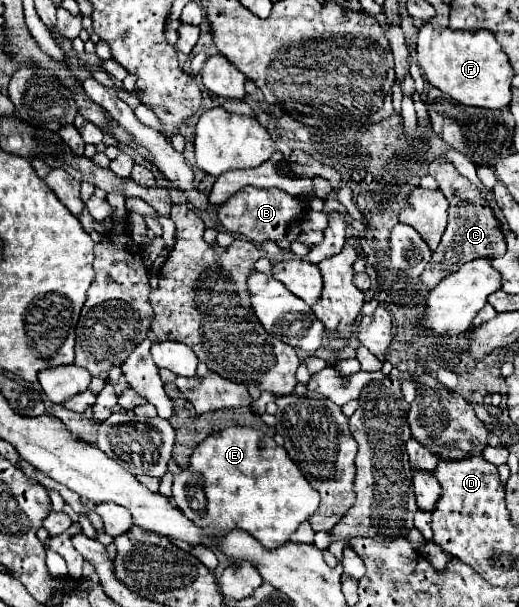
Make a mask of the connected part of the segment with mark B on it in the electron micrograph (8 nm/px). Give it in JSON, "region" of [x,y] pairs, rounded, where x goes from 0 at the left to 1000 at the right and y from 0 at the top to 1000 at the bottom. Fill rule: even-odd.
{"region":[[[474,306],[466,313],[459,313],[451,323],[443,323],[424,343],[420,343],[420,356],[424,366],[432,369],[432,376],[439,382],[462,382],[466,389],[482,392],[486,399],[505,399],[513,392],[520,395],[539,395],[551,386],[555,369],[582,362],[586,356],[586,343],[582,333],[570,323],[559,323],[536,310],[489,310],[489,306]]]}

